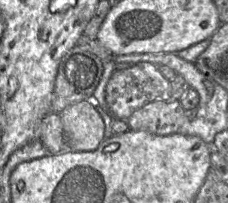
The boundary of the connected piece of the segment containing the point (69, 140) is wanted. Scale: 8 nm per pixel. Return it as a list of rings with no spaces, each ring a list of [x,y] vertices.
[[[88,100],[66,107],[59,113],[67,149],[93,151],[104,139],[104,121]]]

